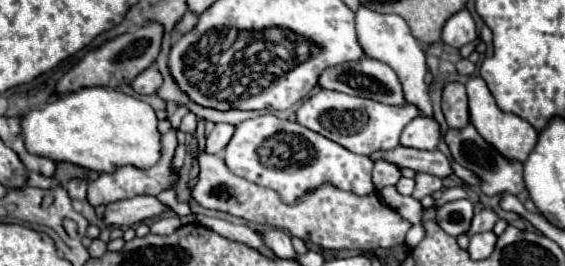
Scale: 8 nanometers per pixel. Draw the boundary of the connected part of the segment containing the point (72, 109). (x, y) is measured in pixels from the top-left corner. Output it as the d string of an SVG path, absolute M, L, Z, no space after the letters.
M85 87L73 93L57 95L43 109L37 109L37 107L29 109L27 113L23 113L21 137L23 137L25 149L33 155L47 157L55 163L63 163L63 161L75 163L99 173L113 173L117 167L123 167L123 165L149 169L161 157L161 143L159 143L161 135L157 131L157 117L151 105L111 87Z

